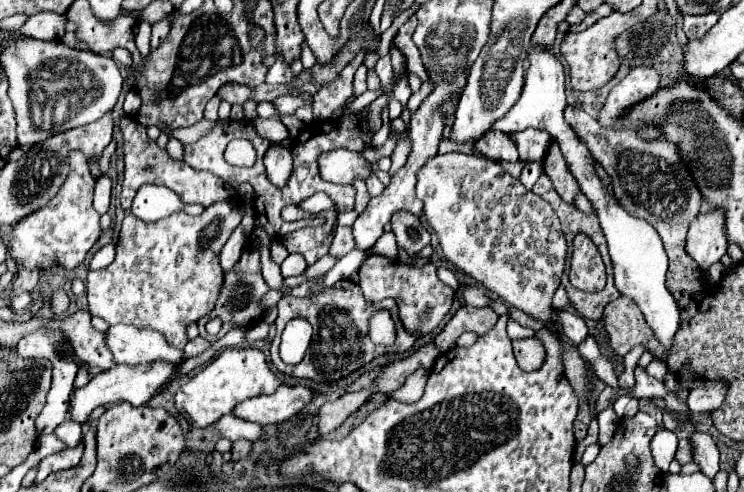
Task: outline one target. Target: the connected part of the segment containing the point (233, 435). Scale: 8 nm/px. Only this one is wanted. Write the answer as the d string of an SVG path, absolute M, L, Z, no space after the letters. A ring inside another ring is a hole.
M232 415L222 417L218 421L218 427L220 427L222 435L224 437L230 437L232 441L246 439L255 443L260 440L260 435L262 435L262 427L260 425L252 425L252 423L240 421L238 417L232 417Z

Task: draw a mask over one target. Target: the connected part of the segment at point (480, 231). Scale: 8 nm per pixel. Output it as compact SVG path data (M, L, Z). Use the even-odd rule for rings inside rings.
M446 153L446 155L436 155L434 159L430 159L422 171L418 171L418 185L416 185L416 195L418 199L424 203L424 217L428 221L428 225L436 231L440 247L444 251L444 257L454 263L460 271L464 271L468 277L472 277L474 281L482 283L486 289L494 291L496 295L500 295L508 305L530 313L536 319L548 319L550 321L550 311L552 311L552 295L556 291L556 287L560 285L560 275L564 269L564 257L566 257L566 239L562 235L560 229L560 221L554 213L554 209L540 197L536 197L532 191L526 191L524 185L514 179L512 175L508 175L500 163L490 161L486 157L476 157L476 155L464 155L464 153Z

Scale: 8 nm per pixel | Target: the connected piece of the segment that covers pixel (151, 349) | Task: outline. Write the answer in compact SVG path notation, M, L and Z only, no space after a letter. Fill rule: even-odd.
M114 325L106 331L106 343L112 349L116 363L148 365L164 361L180 365L188 357L182 349L174 349L166 343L164 335L154 329L136 329L134 325Z

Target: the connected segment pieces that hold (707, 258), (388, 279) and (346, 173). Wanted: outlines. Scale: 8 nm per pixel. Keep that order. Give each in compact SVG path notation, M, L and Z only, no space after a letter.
M712 207L706 213L698 213L688 229L684 249L700 265L702 271L706 271L712 263L720 261L728 249L724 211Z
M370 255L364 261L364 265L360 267L358 285L364 293L364 297L394 299L398 305L398 317L400 317L404 329L410 329L410 333L416 333L418 335L416 341L422 341L426 335L430 335L442 323L442 319L448 315L448 311L454 303L454 291L438 279L436 267L432 263L418 269L418 267L408 267L408 265L388 259L388 257Z
M334 149L322 153L322 157L318 159L318 169L324 181L352 185L356 179L366 181L368 173L372 171L372 165L360 153L348 149Z

